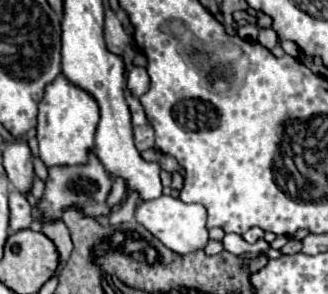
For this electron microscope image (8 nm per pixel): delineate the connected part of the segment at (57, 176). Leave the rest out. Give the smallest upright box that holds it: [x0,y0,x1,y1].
[38,153,112,219]

